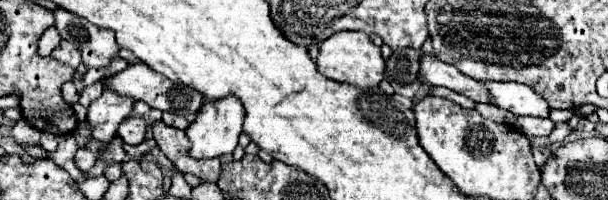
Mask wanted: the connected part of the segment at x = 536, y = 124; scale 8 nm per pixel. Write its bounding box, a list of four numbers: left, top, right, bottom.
[516,118,554,136]

